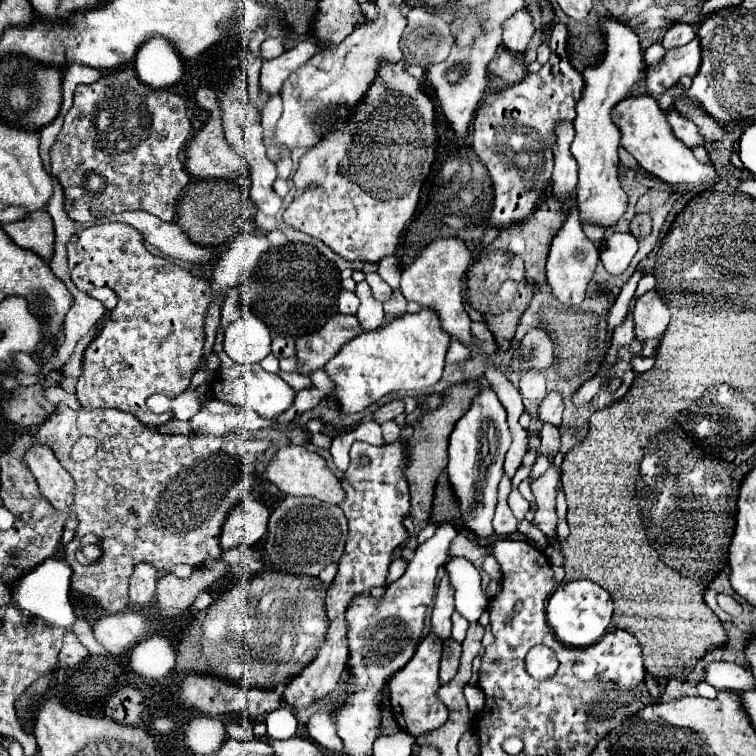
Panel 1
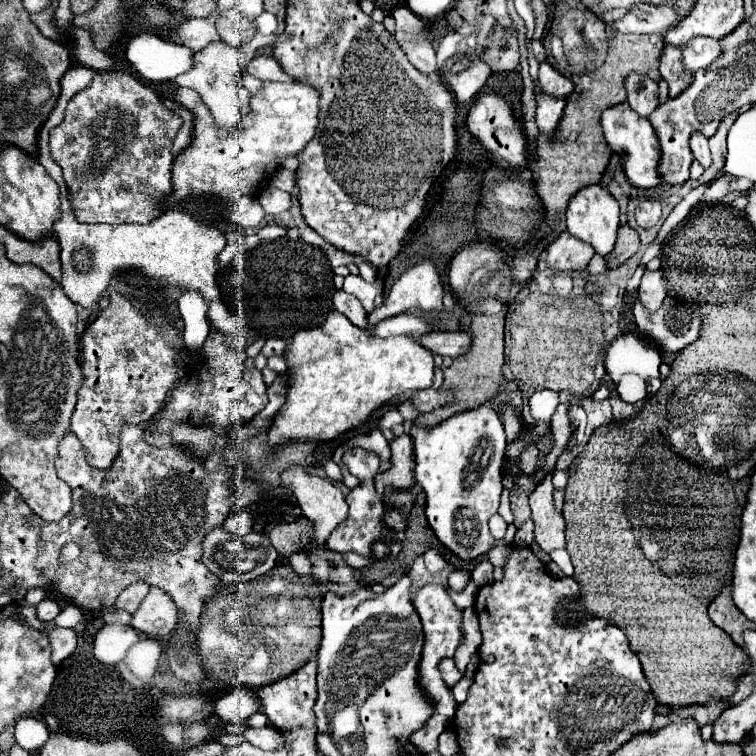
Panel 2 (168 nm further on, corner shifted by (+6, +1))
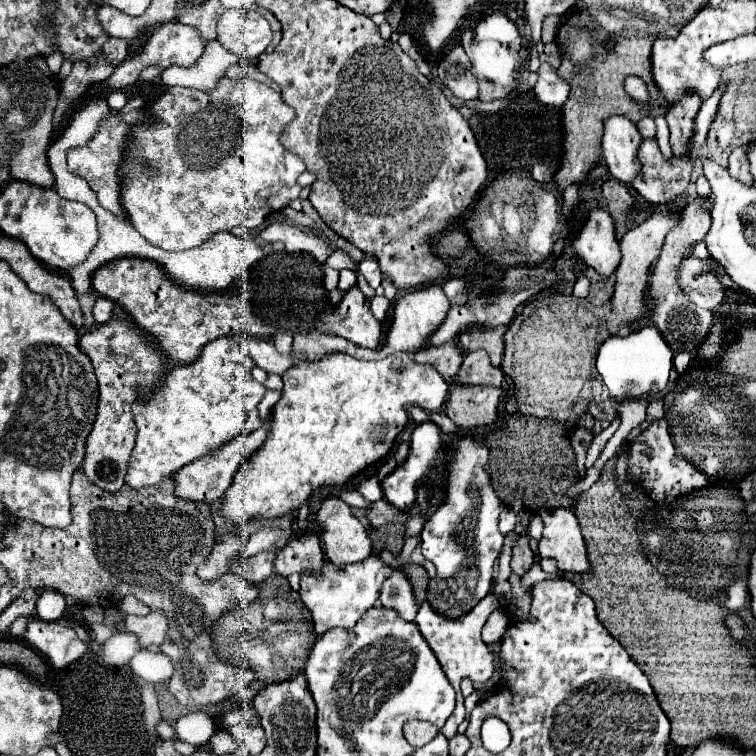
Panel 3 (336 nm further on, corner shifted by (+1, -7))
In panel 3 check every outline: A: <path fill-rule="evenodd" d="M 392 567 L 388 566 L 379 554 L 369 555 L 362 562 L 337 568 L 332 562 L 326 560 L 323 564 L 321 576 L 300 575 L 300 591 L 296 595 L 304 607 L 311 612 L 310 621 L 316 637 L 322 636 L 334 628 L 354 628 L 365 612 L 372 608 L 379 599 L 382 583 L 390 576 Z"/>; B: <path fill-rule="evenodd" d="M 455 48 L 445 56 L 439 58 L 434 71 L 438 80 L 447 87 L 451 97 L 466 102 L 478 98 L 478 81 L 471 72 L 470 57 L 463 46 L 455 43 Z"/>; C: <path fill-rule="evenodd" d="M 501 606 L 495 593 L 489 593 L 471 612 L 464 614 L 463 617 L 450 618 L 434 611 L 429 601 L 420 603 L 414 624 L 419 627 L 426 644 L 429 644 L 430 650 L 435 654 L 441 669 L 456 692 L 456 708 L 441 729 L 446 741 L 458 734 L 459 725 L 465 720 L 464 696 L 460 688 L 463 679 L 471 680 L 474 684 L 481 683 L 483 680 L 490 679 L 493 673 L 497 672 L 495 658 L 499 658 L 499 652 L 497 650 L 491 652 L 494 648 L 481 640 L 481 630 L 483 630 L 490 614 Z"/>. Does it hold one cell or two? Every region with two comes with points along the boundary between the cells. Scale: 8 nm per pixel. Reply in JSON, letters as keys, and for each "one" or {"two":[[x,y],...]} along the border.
{"A":"one","B":"one","C":"one"}

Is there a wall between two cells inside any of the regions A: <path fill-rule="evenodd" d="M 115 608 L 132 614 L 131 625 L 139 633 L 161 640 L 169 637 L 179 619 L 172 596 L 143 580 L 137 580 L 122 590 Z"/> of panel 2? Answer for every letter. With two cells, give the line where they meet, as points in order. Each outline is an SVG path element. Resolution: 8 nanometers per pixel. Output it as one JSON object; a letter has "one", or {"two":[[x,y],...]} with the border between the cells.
{"A":{"two":[[151,587],[139,603],[134,614]]}}

